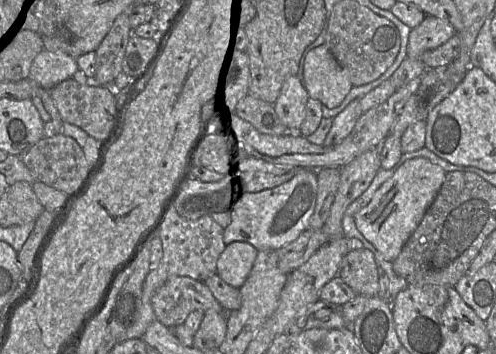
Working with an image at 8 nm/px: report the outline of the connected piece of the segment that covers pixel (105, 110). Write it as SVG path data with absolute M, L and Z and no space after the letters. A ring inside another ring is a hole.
M70 78L56 85L50 93L63 122L80 127L98 141L107 136L117 117L116 99L107 87L81 84Z

